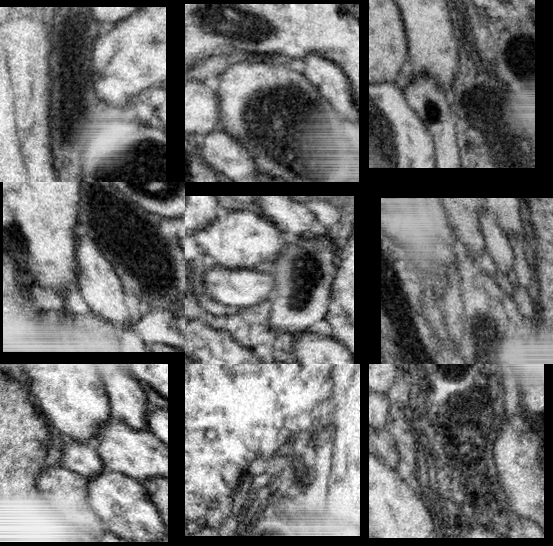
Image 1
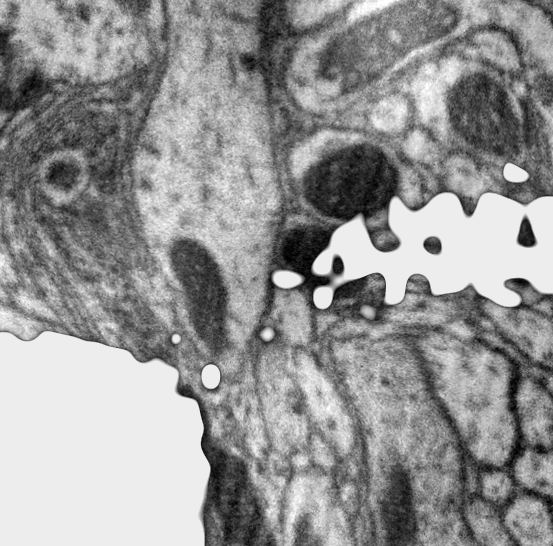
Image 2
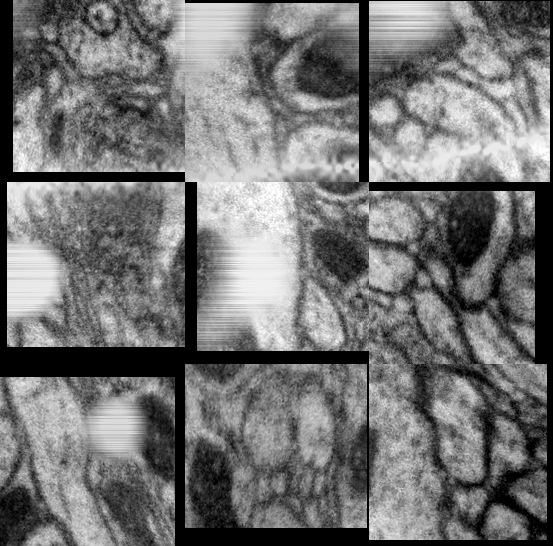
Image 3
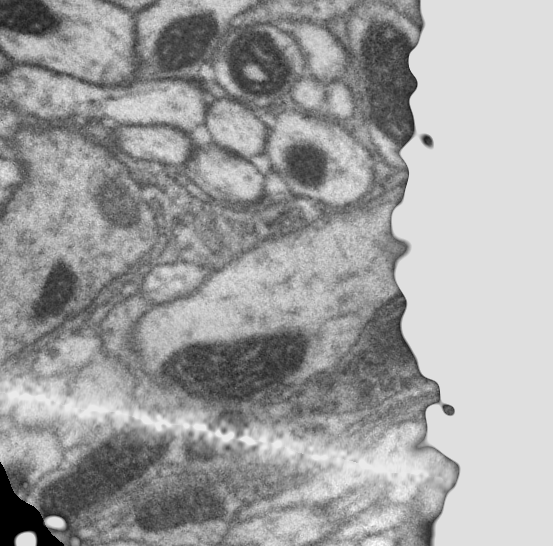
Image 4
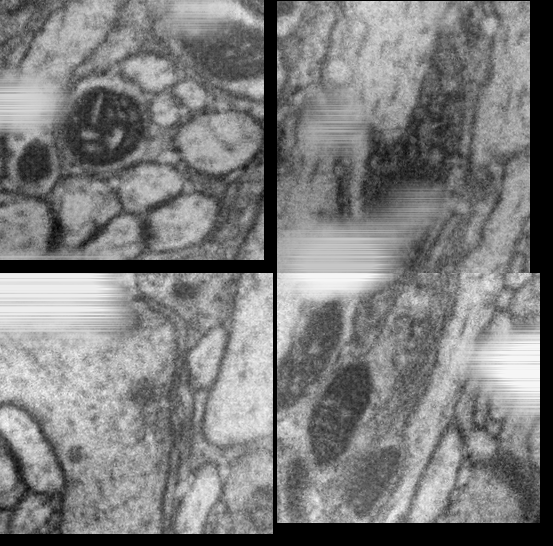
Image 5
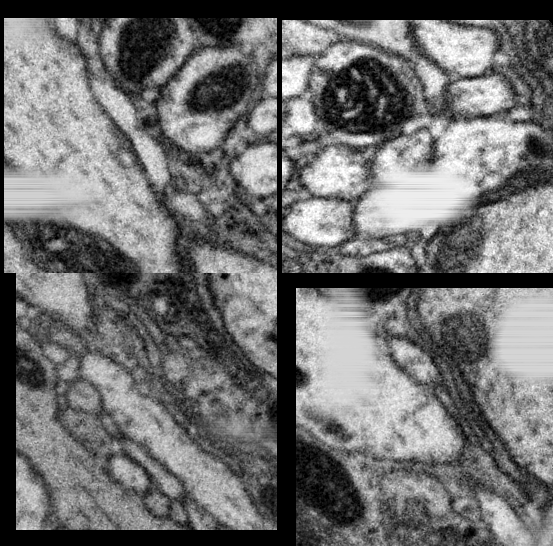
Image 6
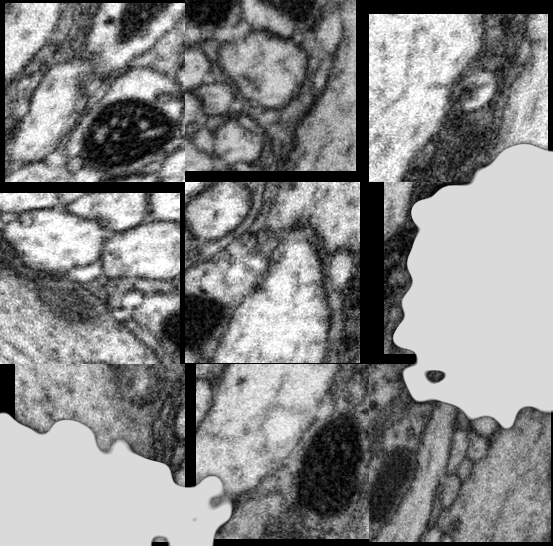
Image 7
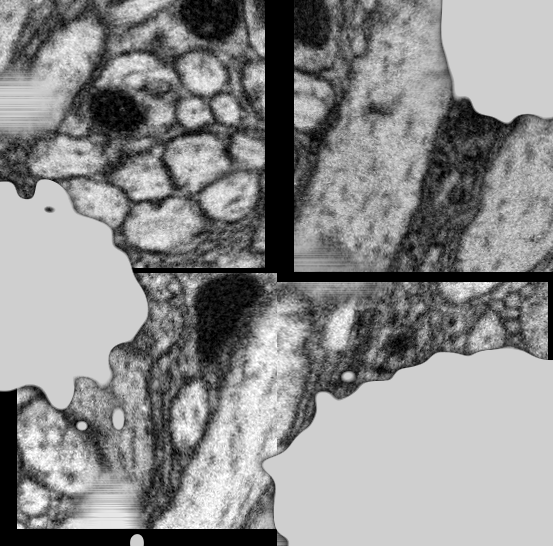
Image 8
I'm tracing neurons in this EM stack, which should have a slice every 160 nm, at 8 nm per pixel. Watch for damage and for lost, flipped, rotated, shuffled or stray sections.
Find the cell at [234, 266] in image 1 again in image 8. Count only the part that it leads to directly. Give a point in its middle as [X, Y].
[195, 160]

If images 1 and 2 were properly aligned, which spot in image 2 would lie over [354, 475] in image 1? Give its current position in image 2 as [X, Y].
[184, 114]

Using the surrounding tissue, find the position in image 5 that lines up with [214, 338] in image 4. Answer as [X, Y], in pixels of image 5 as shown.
[282, 333]

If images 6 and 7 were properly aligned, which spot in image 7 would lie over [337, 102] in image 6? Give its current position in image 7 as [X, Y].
[150, 129]

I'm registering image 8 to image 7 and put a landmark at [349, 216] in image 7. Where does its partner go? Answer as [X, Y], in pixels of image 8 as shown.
[385, 209]

